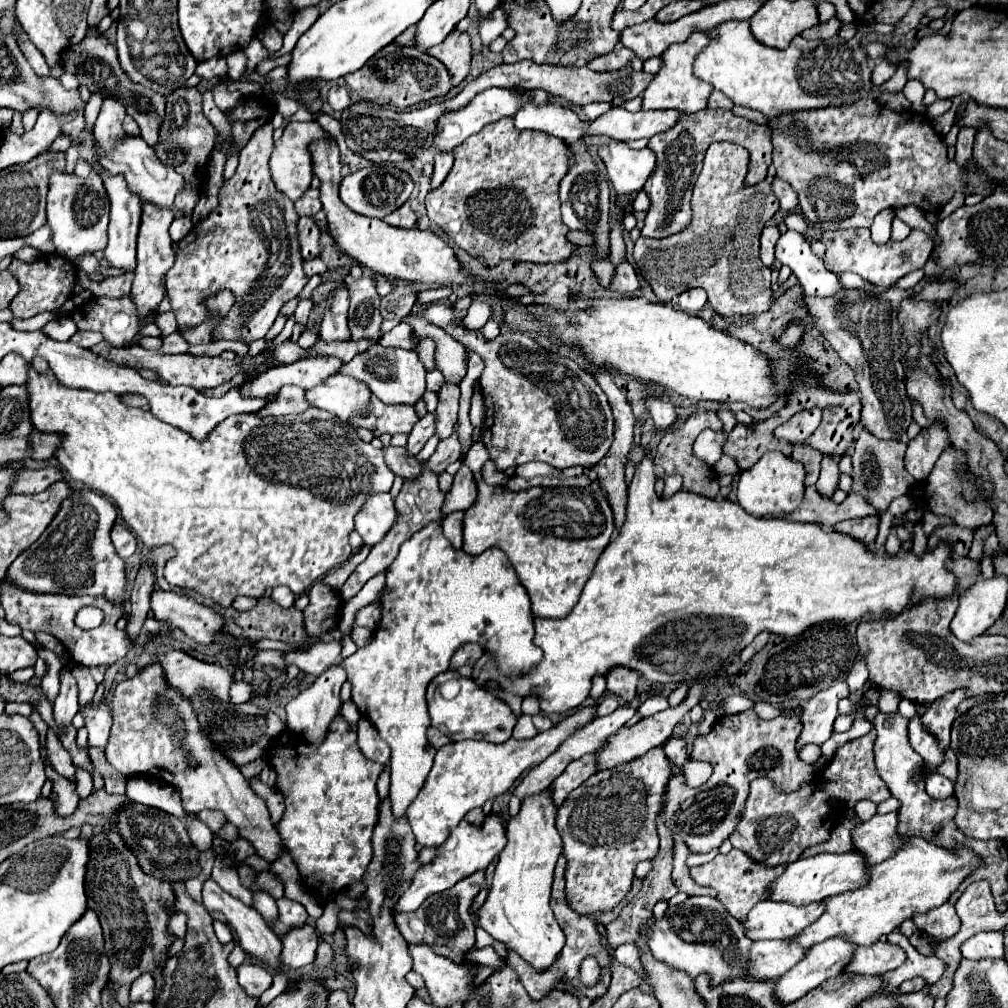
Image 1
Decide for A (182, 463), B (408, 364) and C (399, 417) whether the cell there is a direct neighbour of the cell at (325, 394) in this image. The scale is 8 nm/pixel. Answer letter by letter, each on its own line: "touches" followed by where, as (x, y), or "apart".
A: touches (331, 413)
B: touches (359, 380)
C: touches (360, 413)

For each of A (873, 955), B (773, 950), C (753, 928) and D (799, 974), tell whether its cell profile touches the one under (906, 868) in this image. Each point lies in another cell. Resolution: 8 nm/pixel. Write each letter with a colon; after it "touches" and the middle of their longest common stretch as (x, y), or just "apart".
A: touches (867, 945)
B: touches (801, 944)
C: touches (814, 921)
D: touches (832, 937)

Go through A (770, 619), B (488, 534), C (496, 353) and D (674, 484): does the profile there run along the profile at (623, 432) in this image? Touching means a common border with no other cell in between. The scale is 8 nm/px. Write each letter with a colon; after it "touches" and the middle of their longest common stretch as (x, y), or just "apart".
A: touches (625, 509)
B: touches (611, 509)
C: touches (612, 416)
D: apart

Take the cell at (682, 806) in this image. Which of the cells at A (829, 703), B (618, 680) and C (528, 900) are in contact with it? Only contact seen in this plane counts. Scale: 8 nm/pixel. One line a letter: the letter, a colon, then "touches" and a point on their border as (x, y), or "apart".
A: touches (799, 734)
B: apart
C: apart

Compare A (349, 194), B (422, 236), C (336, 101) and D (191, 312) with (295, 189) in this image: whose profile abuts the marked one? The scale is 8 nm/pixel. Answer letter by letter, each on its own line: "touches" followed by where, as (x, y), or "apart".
A: apart
B: touches (311, 152)
C: apart
D: touches (273, 180)

